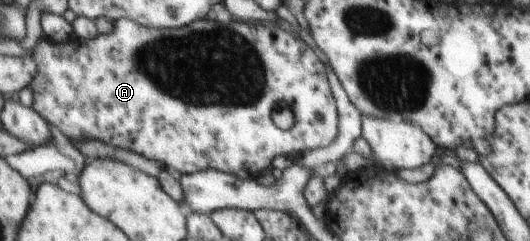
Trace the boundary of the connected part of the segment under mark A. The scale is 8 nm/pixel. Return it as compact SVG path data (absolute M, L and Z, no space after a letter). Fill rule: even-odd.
M208 18L192 22L189 26L176 28L150 28L129 19L119 19L114 22L112 33L98 34L91 40L70 39L66 44L55 44L51 41L38 41L35 53L32 55L38 64L38 73L30 85L34 91L33 108L42 119L52 123L66 137L74 140L94 138L105 141L110 145L135 151L146 159L159 161L168 167L176 168L182 174L193 174L200 170L220 170L235 175L243 180L254 180L263 171L272 168L272 161L280 157L296 159L302 152L325 148L339 132L339 115L337 105L327 78L325 65L316 56L314 49L307 45L298 35L286 32L274 23L264 25L247 25L232 19L227 24ZM279 101L288 103L294 114L294 126L282 131L272 122L272 111Z

